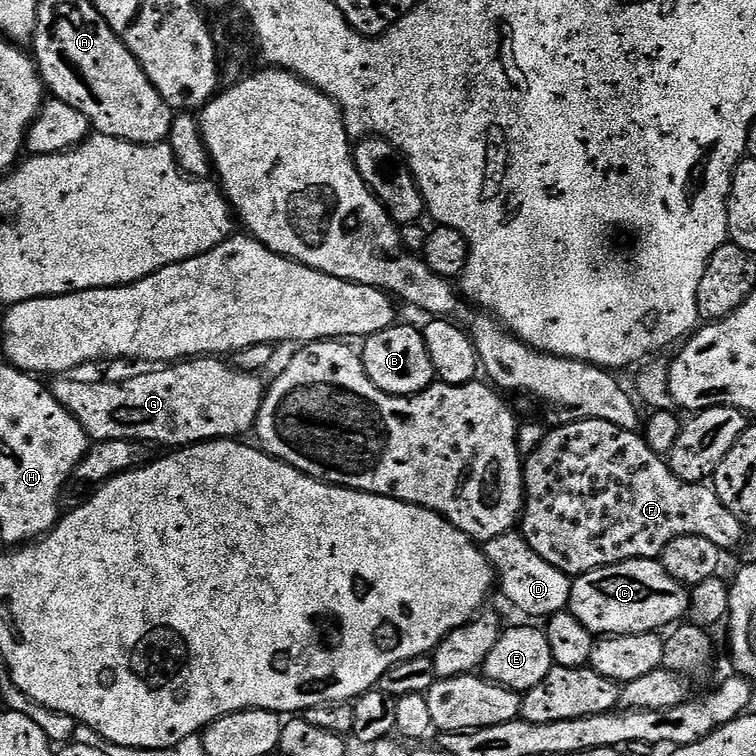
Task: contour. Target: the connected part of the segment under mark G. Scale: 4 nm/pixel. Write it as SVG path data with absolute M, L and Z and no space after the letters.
M188 358L183 362L173 363L171 366L160 366L157 372L144 372L141 376L132 376L129 380L124 380L121 384L83 384L80 380L72 380L76 378L56 378L53 384L50 384L51 392L58 398L64 409L70 414L74 414L74 418L80 420L80 424L88 431L89 437L93 441L101 440L144 440L153 446L159 444L169 444L167 447L172 450L179 449L181 446L191 446L193 444L202 444L217 438L240 438L243 432L251 433L256 427L256 419L260 413L260 407L264 402L264 394L266 384L260 381L259 375L250 372L241 372L239 368L231 363L223 364L225 361L220 358Z

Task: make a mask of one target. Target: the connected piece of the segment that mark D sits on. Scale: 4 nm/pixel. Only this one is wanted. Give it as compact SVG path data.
M516 530L485 541L485 556L496 573L498 586L507 600L524 614L534 618L547 619L556 612L565 611L568 606L570 578L557 567L551 566L525 542Z

